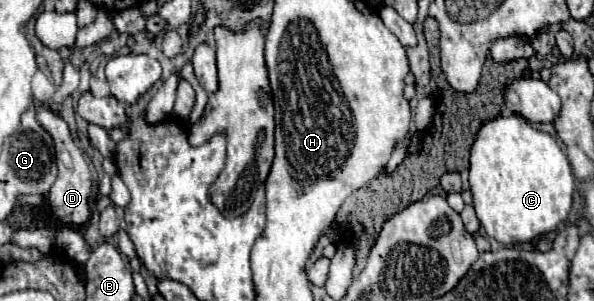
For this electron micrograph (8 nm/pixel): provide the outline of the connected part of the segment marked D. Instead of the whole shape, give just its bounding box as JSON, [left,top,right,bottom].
[35,104,93,228]

